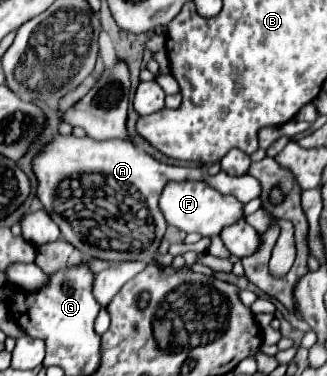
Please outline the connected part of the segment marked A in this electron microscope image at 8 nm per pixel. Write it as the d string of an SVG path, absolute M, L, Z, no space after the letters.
M58 135L40 155L34 159L34 173L38 177L38 199L50 213L54 223L60 227L62 237L72 243L84 257L96 257L104 261L144 261L148 263L158 251L160 241L166 233L166 219L158 207L158 199L170 181L192 181L202 179L202 167L180 167L166 165L152 155L138 151L132 143L118 139L94 141L90 137L64 137Z

